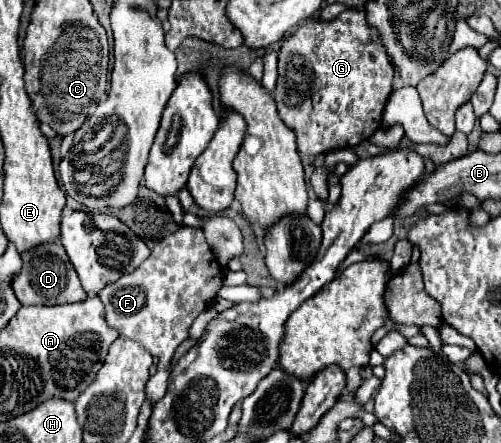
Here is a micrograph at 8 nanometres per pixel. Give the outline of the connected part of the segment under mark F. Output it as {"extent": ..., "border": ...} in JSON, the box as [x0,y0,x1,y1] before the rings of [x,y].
{"extent":[97,225,223,405],"border":[[[183,225],[173,235],[161,239],[135,271],[125,273],[121,279],[109,283],[97,293],[105,305],[105,319],[109,327],[117,329],[121,337],[141,343],[159,359],[159,373],[149,379],[145,389],[147,401],[151,405],[165,397],[169,361],[179,343],[187,339],[195,317],[213,301],[221,281],[223,271],[207,245],[203,231],[199,227]]]}

